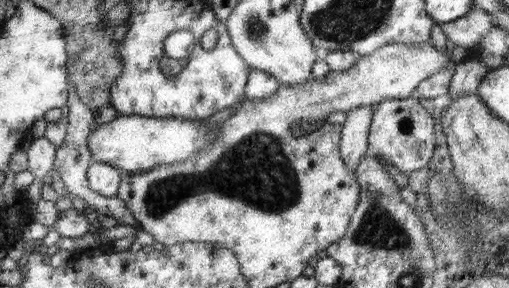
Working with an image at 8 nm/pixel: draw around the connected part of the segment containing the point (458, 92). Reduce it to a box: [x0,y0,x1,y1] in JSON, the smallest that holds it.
[450,54,489,100]

